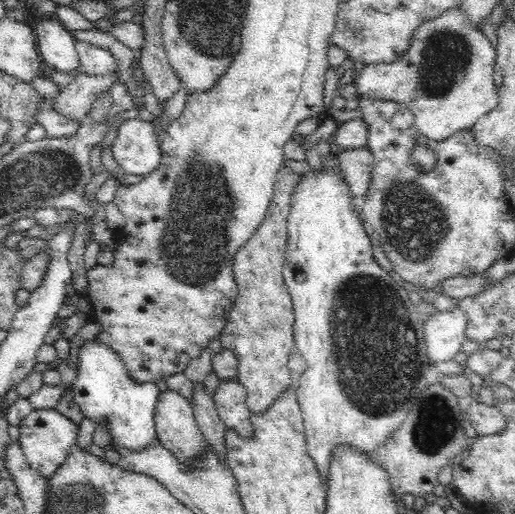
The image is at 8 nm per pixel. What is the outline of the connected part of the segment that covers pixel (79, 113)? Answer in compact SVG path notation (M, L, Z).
M118 73L105 76L79 74L54 98L53 111L80 126L90 120L89 114L96 95L109 91L117 80Z

